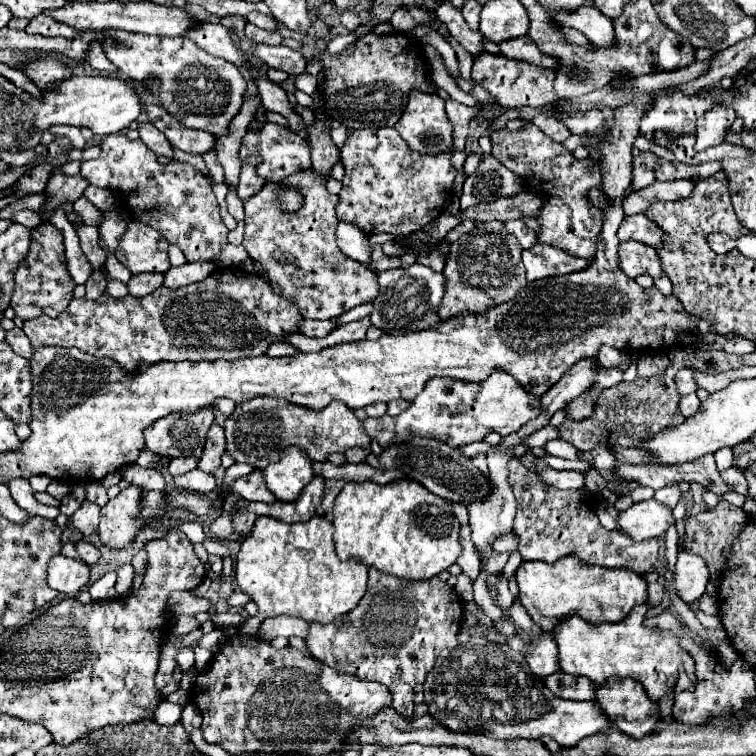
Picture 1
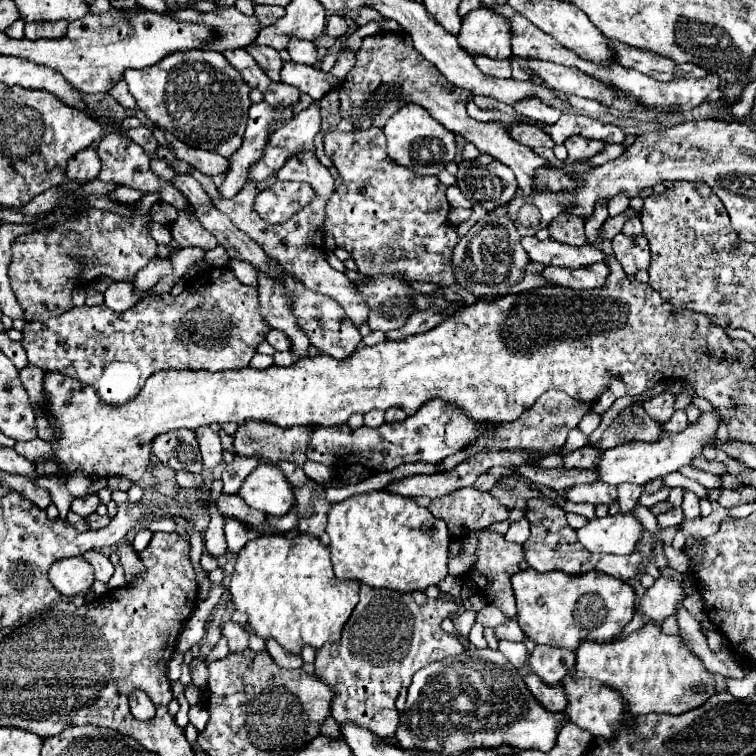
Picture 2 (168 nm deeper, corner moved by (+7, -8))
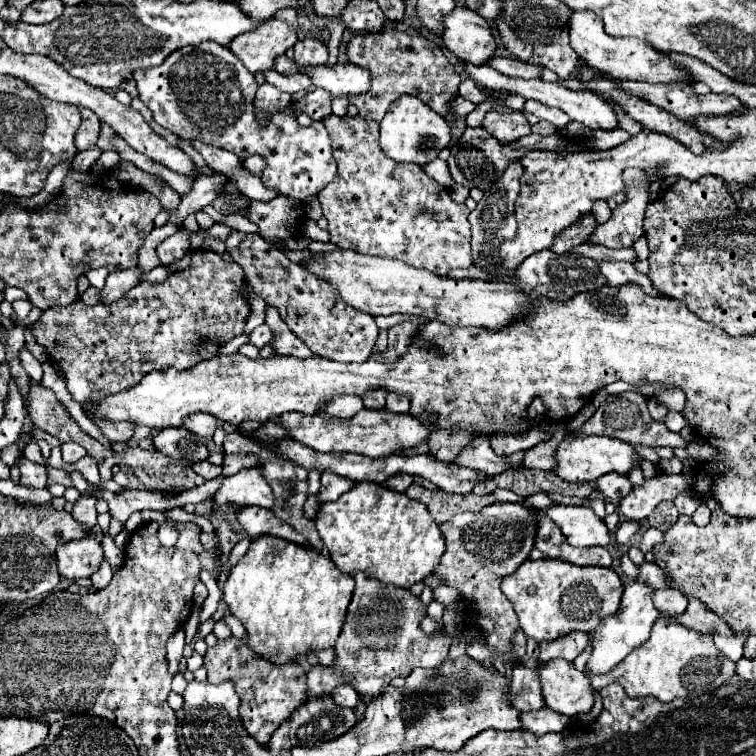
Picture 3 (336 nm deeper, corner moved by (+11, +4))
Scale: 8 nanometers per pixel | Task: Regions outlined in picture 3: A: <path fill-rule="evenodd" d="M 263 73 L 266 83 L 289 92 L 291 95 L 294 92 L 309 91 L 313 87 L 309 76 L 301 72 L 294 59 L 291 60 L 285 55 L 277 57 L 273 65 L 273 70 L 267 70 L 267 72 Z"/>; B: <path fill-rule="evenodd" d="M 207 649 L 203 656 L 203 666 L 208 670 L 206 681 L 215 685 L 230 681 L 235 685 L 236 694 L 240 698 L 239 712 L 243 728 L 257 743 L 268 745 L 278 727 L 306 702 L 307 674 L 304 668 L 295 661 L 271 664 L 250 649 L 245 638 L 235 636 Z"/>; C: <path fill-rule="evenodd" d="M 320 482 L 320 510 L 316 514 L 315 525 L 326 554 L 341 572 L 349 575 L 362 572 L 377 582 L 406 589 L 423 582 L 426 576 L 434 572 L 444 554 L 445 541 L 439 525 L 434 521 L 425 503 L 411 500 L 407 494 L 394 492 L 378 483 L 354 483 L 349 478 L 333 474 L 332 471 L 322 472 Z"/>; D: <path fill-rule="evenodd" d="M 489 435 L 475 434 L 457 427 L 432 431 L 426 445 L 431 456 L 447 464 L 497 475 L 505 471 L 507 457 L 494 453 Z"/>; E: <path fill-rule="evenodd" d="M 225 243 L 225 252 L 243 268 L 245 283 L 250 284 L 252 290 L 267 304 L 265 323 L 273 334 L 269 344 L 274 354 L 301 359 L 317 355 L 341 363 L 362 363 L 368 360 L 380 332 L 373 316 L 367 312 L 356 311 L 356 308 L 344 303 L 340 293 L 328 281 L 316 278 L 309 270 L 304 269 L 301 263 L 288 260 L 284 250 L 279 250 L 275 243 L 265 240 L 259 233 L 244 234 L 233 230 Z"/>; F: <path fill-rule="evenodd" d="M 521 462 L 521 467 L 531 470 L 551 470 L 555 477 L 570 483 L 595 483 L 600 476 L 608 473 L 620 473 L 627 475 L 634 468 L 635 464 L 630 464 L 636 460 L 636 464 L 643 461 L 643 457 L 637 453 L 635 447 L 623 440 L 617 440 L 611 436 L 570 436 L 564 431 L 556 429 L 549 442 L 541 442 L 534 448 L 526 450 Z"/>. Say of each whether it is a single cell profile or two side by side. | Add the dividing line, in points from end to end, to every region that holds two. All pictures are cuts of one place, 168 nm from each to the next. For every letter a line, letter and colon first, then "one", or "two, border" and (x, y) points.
A: two, border (273, 70), (285, 75), (300, 71)
B: one
C: two, border (354, 485), (335, 500), (324, 501), (320, 505)
D: two, border (477, 434), (451, 461), (452, 463)
E: two, border (267, 306), (271, 305), (278, 312), (287, 327), (313, 354)
F: two, border (564, 434), (557, 444), (554, 456), (555, 465), (552, 470)

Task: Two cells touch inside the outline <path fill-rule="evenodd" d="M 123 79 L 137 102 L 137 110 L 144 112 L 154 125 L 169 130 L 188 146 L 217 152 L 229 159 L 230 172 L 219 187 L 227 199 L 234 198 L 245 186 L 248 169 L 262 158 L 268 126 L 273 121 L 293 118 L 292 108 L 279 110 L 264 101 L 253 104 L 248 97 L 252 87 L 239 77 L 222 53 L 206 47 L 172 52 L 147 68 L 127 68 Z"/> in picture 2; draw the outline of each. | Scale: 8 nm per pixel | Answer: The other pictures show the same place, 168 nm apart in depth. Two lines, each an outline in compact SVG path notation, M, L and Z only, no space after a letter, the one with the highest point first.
M203 49L191 51L172 52L166 55L159 63L152 64L147 68L127 68L123 72L123 79L127 83L128 91L137 102L137 110L146 114L154 125L169 130L176 139L188 146L217 152L220 156L230 158L243 143L245 128L252 105L249 92L252 87L248 86L238 71L225 60L222 53Z
M264 101L250 105L243 143L240 145L240 149L236 150L234 155L229 158L230 172L219 187L224 198L234 198L236 193L247 183L248 169L251 169L254 163L259 163L263 156L263 149L269 137L268 126L273 121L292 119L292 111L292 108L289 107L284 107L281 110L276 109Z

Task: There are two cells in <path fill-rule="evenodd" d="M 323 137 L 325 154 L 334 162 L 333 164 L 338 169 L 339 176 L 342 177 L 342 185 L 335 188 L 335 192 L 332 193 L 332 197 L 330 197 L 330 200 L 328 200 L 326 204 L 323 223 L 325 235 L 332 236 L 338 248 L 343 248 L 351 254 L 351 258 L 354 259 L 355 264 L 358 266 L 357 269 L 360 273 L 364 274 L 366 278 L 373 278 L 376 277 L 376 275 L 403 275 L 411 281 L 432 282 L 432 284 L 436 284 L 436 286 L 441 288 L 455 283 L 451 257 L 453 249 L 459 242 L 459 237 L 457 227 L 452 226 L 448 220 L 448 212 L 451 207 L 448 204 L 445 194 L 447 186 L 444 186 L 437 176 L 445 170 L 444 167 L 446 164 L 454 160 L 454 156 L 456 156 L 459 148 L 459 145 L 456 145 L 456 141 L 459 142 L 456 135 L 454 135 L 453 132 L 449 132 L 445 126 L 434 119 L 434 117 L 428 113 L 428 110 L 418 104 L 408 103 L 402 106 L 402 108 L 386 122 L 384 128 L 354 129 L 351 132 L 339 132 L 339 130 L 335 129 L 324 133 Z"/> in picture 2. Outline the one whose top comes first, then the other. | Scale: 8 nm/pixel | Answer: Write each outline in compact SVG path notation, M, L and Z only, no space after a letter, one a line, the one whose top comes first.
M414 103L402 106L381 129L385 134L387 155L415 175L437 177L445 170L446 164L454 160L459 148L456 135L434 119L428 110Z
M372 127L351 132L330 130L323 134L326 156L334 162L342 177L342 185L335 188L325 209L325 235L332 236L338 248L351 254L357 269L366 278L376 275L403 275L411 281L432 282L441 288L455 283L451 257L459 242L457 227L448 220L450 206L446 197L447 186L440 179L415 175L409 168L394 162L387 155L385 134Z

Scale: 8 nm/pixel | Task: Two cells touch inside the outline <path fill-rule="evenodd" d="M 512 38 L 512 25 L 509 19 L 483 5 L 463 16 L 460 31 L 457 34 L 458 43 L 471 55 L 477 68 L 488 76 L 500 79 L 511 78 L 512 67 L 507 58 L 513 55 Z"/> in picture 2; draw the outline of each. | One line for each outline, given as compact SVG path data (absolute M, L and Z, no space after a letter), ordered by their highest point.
M481 5L464 15L458 43L469 55L484 55L493 59L507 59L512 54L512 25L509 19Z
M471 55L471 57L482 73L500 79L511 78L512 67L508 59L498 60L484 55Z

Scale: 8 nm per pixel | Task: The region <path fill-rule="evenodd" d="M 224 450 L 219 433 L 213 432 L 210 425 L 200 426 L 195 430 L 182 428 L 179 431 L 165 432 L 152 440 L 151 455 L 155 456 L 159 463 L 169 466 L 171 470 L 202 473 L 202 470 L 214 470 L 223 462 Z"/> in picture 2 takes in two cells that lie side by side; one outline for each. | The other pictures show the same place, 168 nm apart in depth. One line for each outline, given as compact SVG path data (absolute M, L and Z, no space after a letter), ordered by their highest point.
M210 425L200 426L195 429L196 438L201 452L204 470L214 470L223 462L224 452L219 433L213 432Z
M182 428L152 440L151 455L171 470L202 473L203 464L195 430Z

